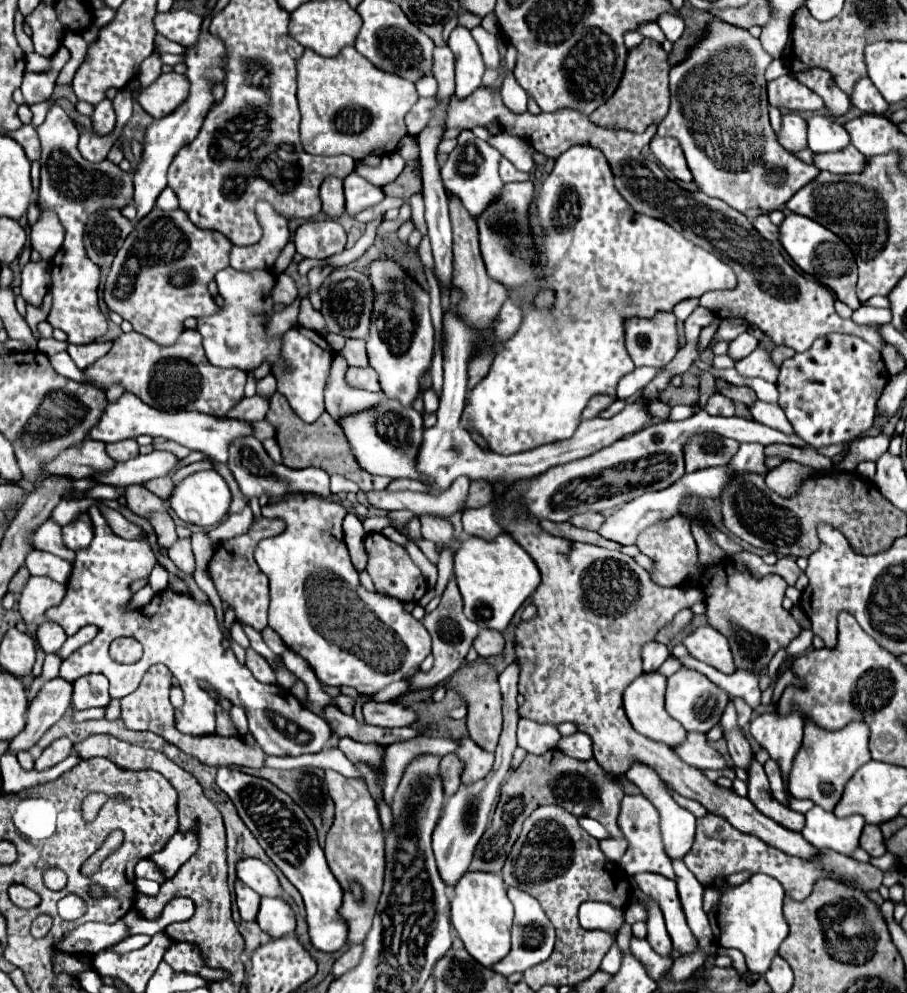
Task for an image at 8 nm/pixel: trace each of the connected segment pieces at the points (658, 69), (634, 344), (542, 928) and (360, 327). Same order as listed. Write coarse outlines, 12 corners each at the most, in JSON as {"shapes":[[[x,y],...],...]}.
{"shapes":[[[643,38],[627,52],[615,96],[591,114],[645,132],[669,110],[671,64]],[[673,312],[625,320],[635,366],[667,366],[679,350]],[[509,888],[513,948],[495,972],[509,976],[547,960],[555,928],[539,900]],[[335,268],[319,294],[329,332],[367,338],[375,290]]]}

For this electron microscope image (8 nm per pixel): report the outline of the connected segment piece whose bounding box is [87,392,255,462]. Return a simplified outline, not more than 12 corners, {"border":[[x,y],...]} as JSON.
{"border":[[125,392],[107,404],[91,440],[147,434],[227,462],[251,422],[163,412]]}

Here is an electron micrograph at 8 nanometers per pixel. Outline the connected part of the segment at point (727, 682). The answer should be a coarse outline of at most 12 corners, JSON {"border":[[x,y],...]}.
{"border":[[693,658],[691,668],[709,676],[727,694],[761,704],[759,678],[763,672],[719,670]]}

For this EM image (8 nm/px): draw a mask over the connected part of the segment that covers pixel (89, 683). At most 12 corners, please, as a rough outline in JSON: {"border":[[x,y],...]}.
{"border":[[99,674],[73,684],[73,708],[109,704],[109,680]]}

